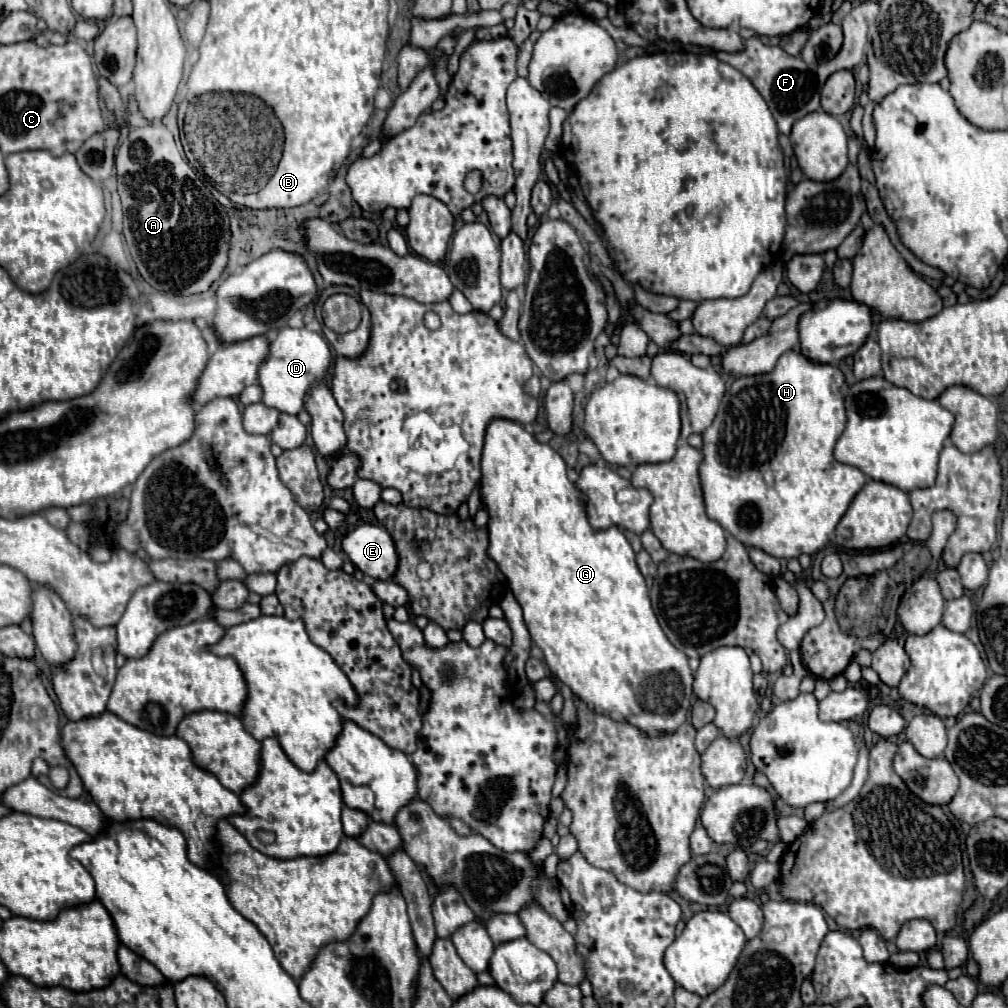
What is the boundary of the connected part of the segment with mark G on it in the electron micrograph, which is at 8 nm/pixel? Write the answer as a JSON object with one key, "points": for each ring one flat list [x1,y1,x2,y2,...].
{"points":[[493,420,487,428,487,436,485,436,485,448,483,448,483,460,481,460,481,496,487,504,489,510,489,550,487,554,499,564,501,572,507,576,509,586,515,594,515,598,519,600,521,608,523,608,523,616,525,616,525,624,529,628,529,634,533,638,533,642,543,650,543,658,547,668,551,670,551,674,563,682,565,686,569,686,573,690,573,694,583,700,595,714,603,714,609,718,615,718,617,722,629,722,631,726,643,730,643,734,647,736,655,736,655,734,673,734,681,724,685,724,687,720,687,712,691,708,691,684,693,684,693,672,687,664,687,656,677,650,675,646,671,646,671,642,667,640,667,636,663,634,655,612,651,608,651,600,649,600,649,592,647,592,647,584,643,574,637,568,635,562,635,552,631,548,631,544,627,542,627,538,623,536,623,532,619,528,607,528,601,532,595,532,585,516,585,504,587,504,587,496,569,482,567,478,567,464,565,460,549,446,549,444,539,444,521,424,511,422,511,420]]}

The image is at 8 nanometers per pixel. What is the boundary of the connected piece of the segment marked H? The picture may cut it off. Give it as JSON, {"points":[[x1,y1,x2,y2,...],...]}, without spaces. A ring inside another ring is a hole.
{"points":[[789,350,787,354,783,354,777,360,777,366,775,366,773,372,757,374,757,376,739,376,739,378,735,378,735,382,731,384,731,388,725,392,725,396,721,400,721,406,719,406,719,412,717,412,713,424,703,432,703,442,705,442,703,444,703,456,705,456,705,460,703,460,701,468,699,468,699,474,701,474,701,486,703,486,707,516,711,520,717,520,729,534,733,534,735,538,739,538,745,546,761,548,761,550,765,550,767,554,771,554,775,558,791,560,791,558,799,558,801,554,813,554,813,552,819,552,821,548,825,548,827,542,829,542,829,538,831,538,831,534,835,532,837,522,845,514,847,506,851,504,851,500,855,498,855,494,867,482,865,474,859,468,849,466,849,464,841,464,833,456,835,442,841,436,841,432,845,428,845,422,847,422,845,398,843,398,843,384,845,384,845,376,843,376,843,372,837,366,813,362,807,356,803,356,799,350],[767,470,773,472,773,484,771,486,763,478,763,474]]}

